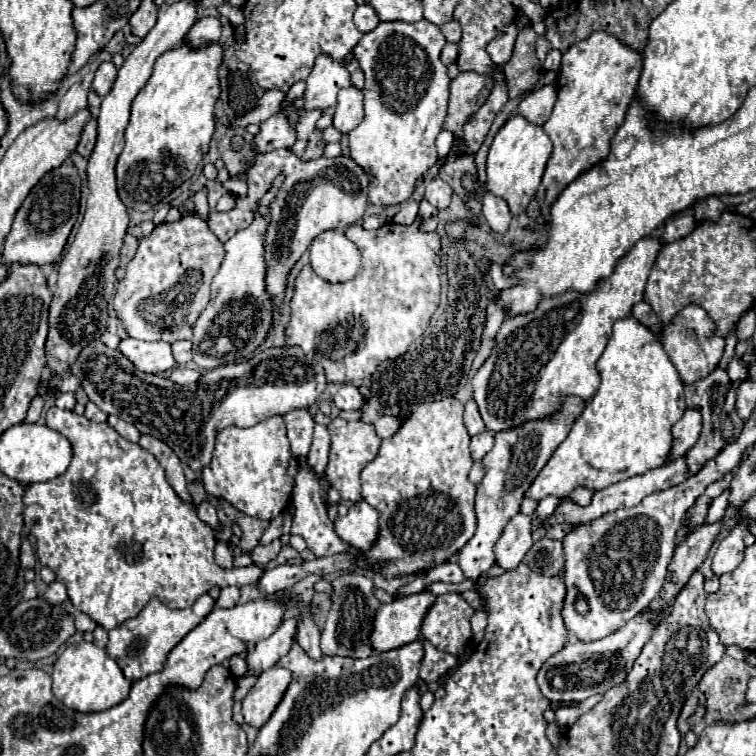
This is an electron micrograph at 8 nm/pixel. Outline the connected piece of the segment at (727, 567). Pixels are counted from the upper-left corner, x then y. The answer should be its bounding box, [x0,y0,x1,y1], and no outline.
[712,524,748,576]

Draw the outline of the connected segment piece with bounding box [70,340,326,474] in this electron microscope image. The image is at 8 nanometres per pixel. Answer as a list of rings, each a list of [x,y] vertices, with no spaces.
[[[102,340],[90,342],[70,370],[100,410],[116,414],[132,422],[142,434],[166,442],[196,474],[210,464],[216,434],[226,426],[250,428],[266,418],[310,408],[326,388],[324,368],[300,348],[290,346],[258,350],[246,362],[218,366],[190,386],[180,386],[158,374],[136,370],[120,350],[108,348]]]

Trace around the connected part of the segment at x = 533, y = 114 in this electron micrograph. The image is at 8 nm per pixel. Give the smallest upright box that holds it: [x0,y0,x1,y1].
[516,86,556,126]

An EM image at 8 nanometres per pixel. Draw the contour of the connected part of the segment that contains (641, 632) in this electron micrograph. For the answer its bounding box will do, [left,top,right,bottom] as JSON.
[538,612,654,702]

